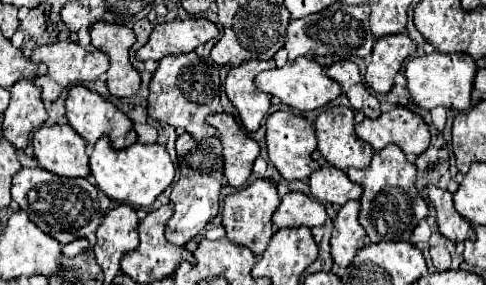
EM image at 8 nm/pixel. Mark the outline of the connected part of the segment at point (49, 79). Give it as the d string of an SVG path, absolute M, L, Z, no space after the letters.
M55 42L55 44L47 44L47 46L39 46L33 50L31 54L33 62L43 62L47 64L47 74L41 78L35 78L35 86L41 88L43 92L43 102L53 102L59 98L59 94L75 84L83 84L83 82L93 82L97 80L101 74L107 72L109 68L109 56L105 56L101 50L89 46L79 46L75 42Z

